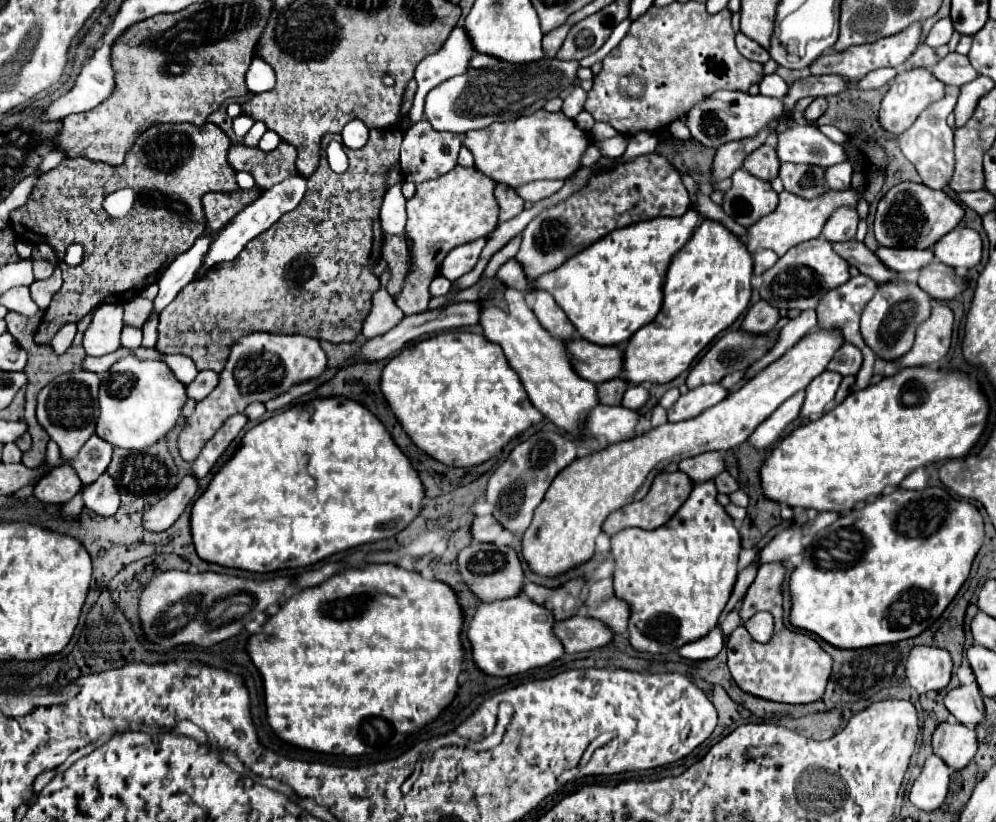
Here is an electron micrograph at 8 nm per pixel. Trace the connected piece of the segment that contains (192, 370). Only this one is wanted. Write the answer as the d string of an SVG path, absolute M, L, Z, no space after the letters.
M178 354L168 356L168 358L166 358L166 364L174 370L176 378L178 378L180 382L184 382L184 384L190 384L190 382L196 378L196 374L198 374L194 362L192 362L190 358L186 358L186 356L178 356Z

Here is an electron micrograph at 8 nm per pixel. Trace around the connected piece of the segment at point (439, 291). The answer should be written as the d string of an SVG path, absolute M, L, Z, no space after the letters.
M434 278L430 284L430 294L432 296L444 296L450 290L450 280L448 278Z

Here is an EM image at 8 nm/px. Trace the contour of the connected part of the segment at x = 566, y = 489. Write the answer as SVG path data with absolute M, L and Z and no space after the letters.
M814 328L814 332L796 342L782 358L760 370L742 388L734 390L720 404L704 410L700 416L678 424L662 424L630 440L610 444L600 452L576 458L554 478L550 490L534 512L530 528L522 536L522 554L530 568L542 576L556 576L586 562L594 554L594 540L602 532L608 514L630 502L642 500L648 494L654 476L662 472L664 466L702 452L730 450L742 444L782 402L804 390L818 374L822 374L842 344L842 332L836 328Z

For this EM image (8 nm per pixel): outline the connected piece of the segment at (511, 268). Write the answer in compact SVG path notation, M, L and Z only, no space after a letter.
M510 258L508 262L504 262L504 264L498 268L496 278L498 278L500 282L504 282L506 286L514 288L514 290L528 292L528 276L524 274L522 264L516 262L516 258Z

